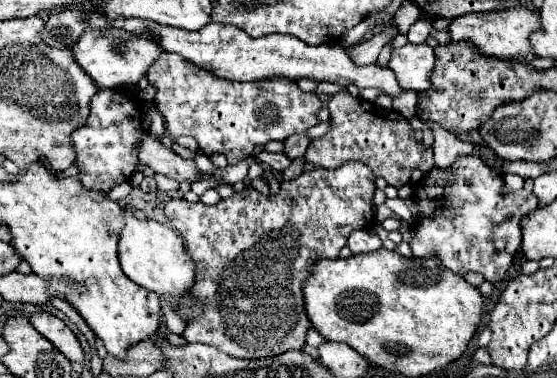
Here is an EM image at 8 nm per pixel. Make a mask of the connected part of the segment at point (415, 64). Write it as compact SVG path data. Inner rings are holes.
M406 43L404 47L392 51L388 67L398 75L398 83L402 83L402 87L412 91L426 91L426 87L432 83L430 77L434 63L436 55L430 45Z

